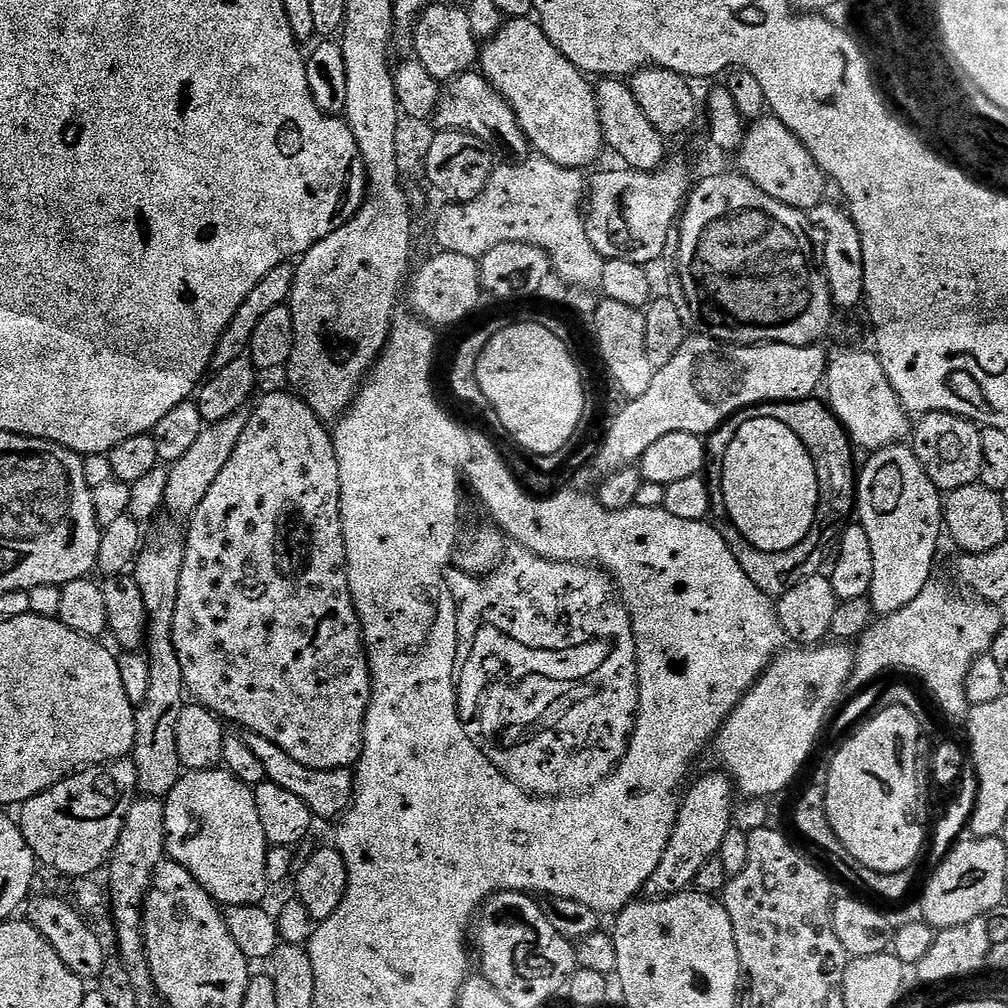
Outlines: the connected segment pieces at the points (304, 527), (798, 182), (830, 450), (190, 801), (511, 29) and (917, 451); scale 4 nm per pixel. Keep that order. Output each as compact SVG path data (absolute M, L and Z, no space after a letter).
M276 392L273 396L266 397L253 412L250 412L248 425L238 442L238 446L234 446L234 454L230 454L230 462L226 462L226 466L222 466L222 474L218 474L218 478L214 478L214 486L210 486L210 494L206 494L206 498L202 498L202 502L196 507L195 512L191 513L190 519L187 521L189 524L186 524L186 535L184 538L186 554L182 562L182 574L180 575L180 585L178 586L178 606L174 610L172 645L178 654L178 662L182 662L182 674L184 675L184 687L187 695L195 703L201 704L203 708L208 708L225 721L233 720L236 724L248 724L244 725L247 731L256 732L262 738L282 746L282 750L286 750L286 754L290 754L290 758L294 758L294 762L302 762L302 766L310 766L318 770L352 768L359 764L360 756L364 752L364 719L372 701L372 675L368 669L368 654L364 646L364 630L360 627L360 619L350 594L348 559L346 558L346 546L344 545L344 531L340 521L340 475L338 474L338 462L336 461L336 451L332 445L332 432L329 429L324 429L327 428L325 421L318 419L314 414L314 410L310 410L310 406L306 401L300 399L295 394L285 392Z
M761 118L745 131L744 141L738 153L739 175L745 176L758 190L770 194L778 202L811 213L812 209L824 203L824 171L806 150L806 146L781 120Z
M820 398L757 404L754 412L756 416L768 416L771 420L782 422L782 426L794 430L802 446L806 446L818 478L818 506L816 521L813 524L814 537L810 547L814 549L818 558L824 562L829 561L835 557L840 536L857 511L858 463L856 464L855 458L852 457L854 445L848 439L847 430L827 403Z
M227 770L189 771L187 774L181 775L179 782L174 786L174 790L168 793L164 800L164 809L166 810L166 830L164 835L166 837L167 855L171 859L177 860L182 866L186 866L186 870L190 870L190 874L194 874L194 878L212 895L213 900L217 904L221 906L244 907L247 904L263 905L265 903L264 895L270 891L270 885L266 878L266 854L270 845L266 834L262 830L262 818L258 818L255 791L249 785L244 784Z
M535 19L508 20L500 32L483 45L478 64L482 75L504 95L529 145L539 155L563 168L588 170L599 158L600 151L605 151L595 87L589 77L577 70L556 49L554 42L546 38Z
M925 412L915 421L910 432L910 445L916 460L920 463L919 471L930 478L932 485L944 494L957 492L979 481L984 459L982 458L982 428L964 416L955 416L952 412Z

